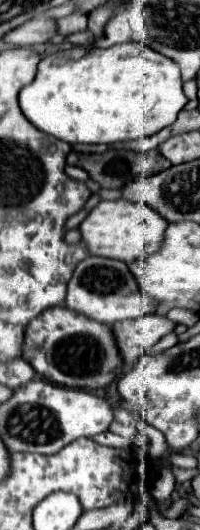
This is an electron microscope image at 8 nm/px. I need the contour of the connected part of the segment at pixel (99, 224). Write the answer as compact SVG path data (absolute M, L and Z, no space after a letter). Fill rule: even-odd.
M101 200L79 224L81 242L85 244L89 256L115 258L123 262L133 262L137 258L143 258L145 254L157 252L163 242L165 228L167 220L161 218L155 210L127 200L113 200L113 202Z

